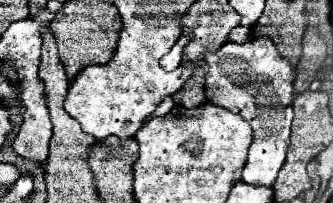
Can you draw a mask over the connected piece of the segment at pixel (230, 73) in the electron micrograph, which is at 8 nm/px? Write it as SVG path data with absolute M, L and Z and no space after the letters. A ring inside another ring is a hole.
M269 37L251 39L241 45L227 41L215 53L205 53L203 61L209 67L205 75L207 101L241 115L253 125L253 141L245 163L245 183L273 187L289 149L295 69L279 55ZM263 77L271 77L271 81L263 83ZM273 77L277 77L277 81L273 81Z

